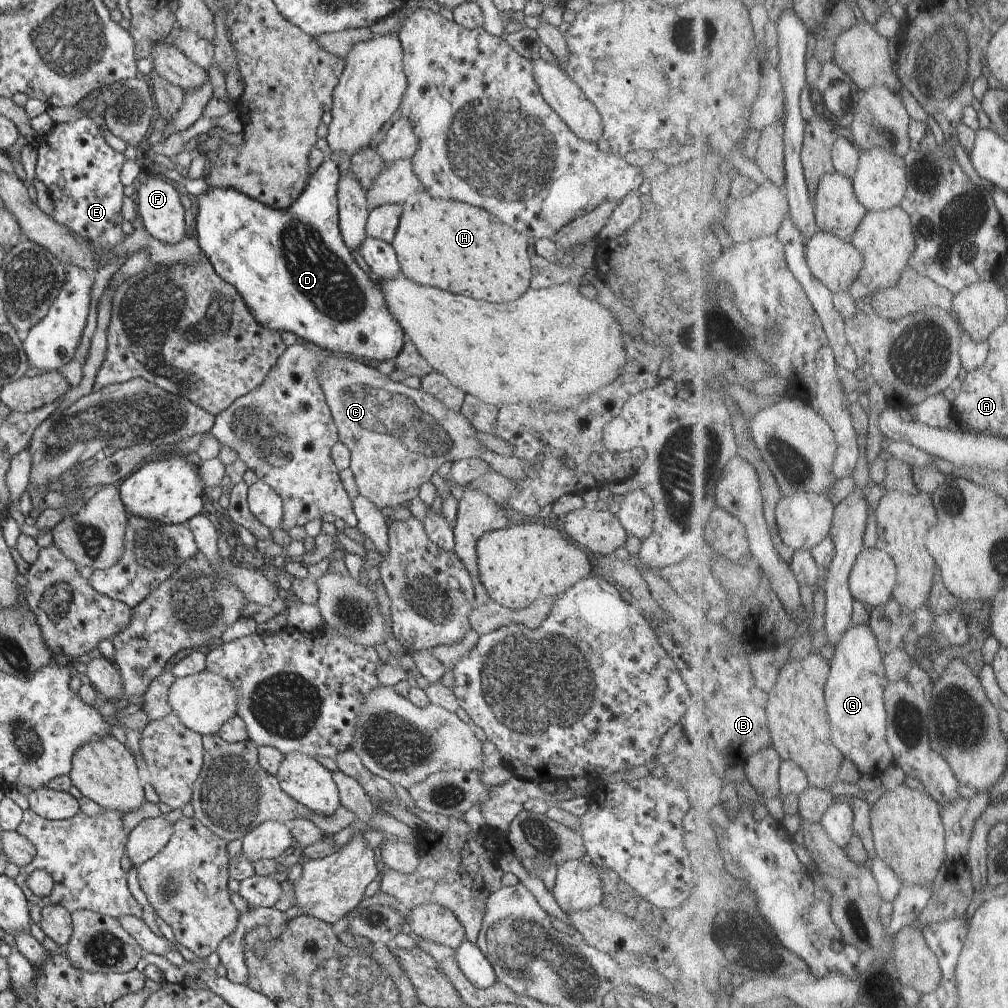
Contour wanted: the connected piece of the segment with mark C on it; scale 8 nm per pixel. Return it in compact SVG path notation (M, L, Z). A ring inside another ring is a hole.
M316 348L322 364L317 368L317 379L324 391L328 406L330 407L333 421L336 423L338 432L339 432L339 441L346 444L351 452L351 463L350 469L352 470L355 476L356 486L360 495L365 496L368 500L371 500L379 509L382 508L399 508L400 504L404 502L410 502L413 498L418 496L420 486L424 482L428 482L434 474L444 464L446 461L459 461L462 458L476 458L480 454L480 448L488 450L482 446L482 442L478 439L478 430L471 423L471 420L468 420L467 416L464 416L464 413L460 411L454 411L449 407L446 407L441 400L430 395L430 393L424 391L422 387L412 388L408 387L402 381L392 381L389 377L386 378L378 368L373 368L367 366L360 362L360 360L354 360L354 358L343 355L342 353L330 353L326 352L326 356L320 354L322 349Z

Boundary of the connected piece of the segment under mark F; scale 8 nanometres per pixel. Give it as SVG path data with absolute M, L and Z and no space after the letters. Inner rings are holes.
M149 170L143 173L137 181L136 209L138 216L142 218L143 227L163 243L179 243L186 237L186 221L189 219L188 212L185 212L180 203L179 186L174 179L152 173Z

